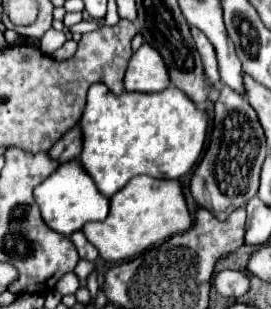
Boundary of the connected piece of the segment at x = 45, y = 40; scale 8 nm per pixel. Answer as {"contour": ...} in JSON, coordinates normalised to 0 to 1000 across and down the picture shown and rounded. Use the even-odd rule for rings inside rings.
{"contour":[[[185,91],[148,129],[148,159],[170,175],[192,175],[244,136],[240,107]]]}

